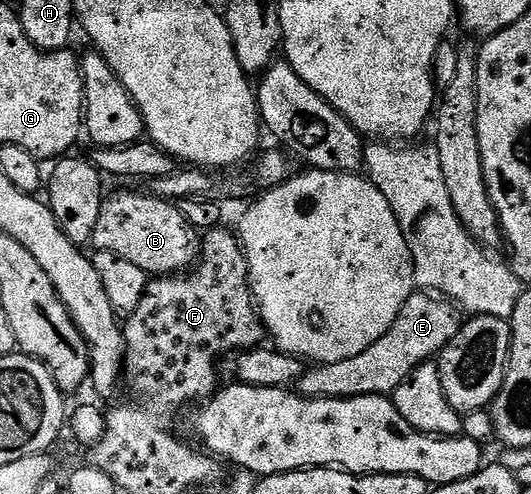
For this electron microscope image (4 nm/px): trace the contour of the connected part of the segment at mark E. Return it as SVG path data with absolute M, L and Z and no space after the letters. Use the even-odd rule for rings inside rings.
M415 292L400 308L400 316L372 344L372 348L364 348L360 356L352 356L352 360L324 362L303 369L302 377L296 383L297 393L304 398L355 398L369 394L393 395L394 389L408 375L441 354L442 349L454 339L460 329L459 311L449 301L430 292Z

